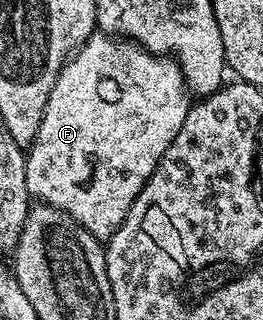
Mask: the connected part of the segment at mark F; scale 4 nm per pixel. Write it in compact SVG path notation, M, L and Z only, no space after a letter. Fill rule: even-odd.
M102 32L92 34L68 58L66 64L61 68L53 88L49 92L49 100L45 104L45 116L41 116L41 124L37 128L37 136L31 141L31 145L26 151L27 171L25 172L25 180L27 181L28 195L32 199L38 200L44 206L52 206L58 210L63 210L69 216L73 216L73 220L77 220L77 224L81 224L81 228L88 230L94 238L100 240L111 238L113 232L117 232L117 228L125 220L125 216L129 212L133 200L137 200L141 188L145 188L149 176L153 176L161 156L165 156L165 148L169 148L169 144L173 144L177 132L181 132L181 128L185 124L185 116L192 105L193 98L188 91L187 81L183 79L181 68L174 57L151 54L139 43L118 36Z

